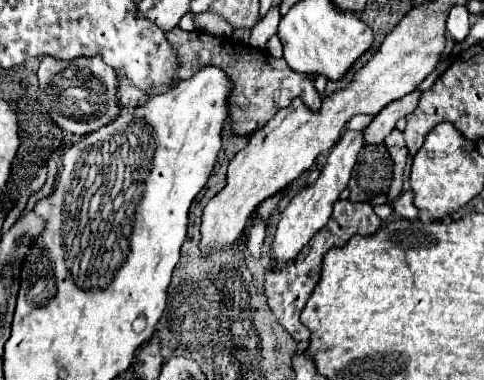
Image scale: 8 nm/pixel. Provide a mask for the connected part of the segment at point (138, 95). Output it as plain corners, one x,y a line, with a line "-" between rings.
118,71
118,105
122,109
136,109
142,101
148,99
148,89
138,89
130,83
124,71

